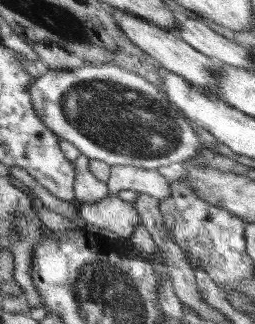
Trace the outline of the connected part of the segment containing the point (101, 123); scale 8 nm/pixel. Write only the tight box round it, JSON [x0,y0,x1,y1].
[28,64,203,169]

